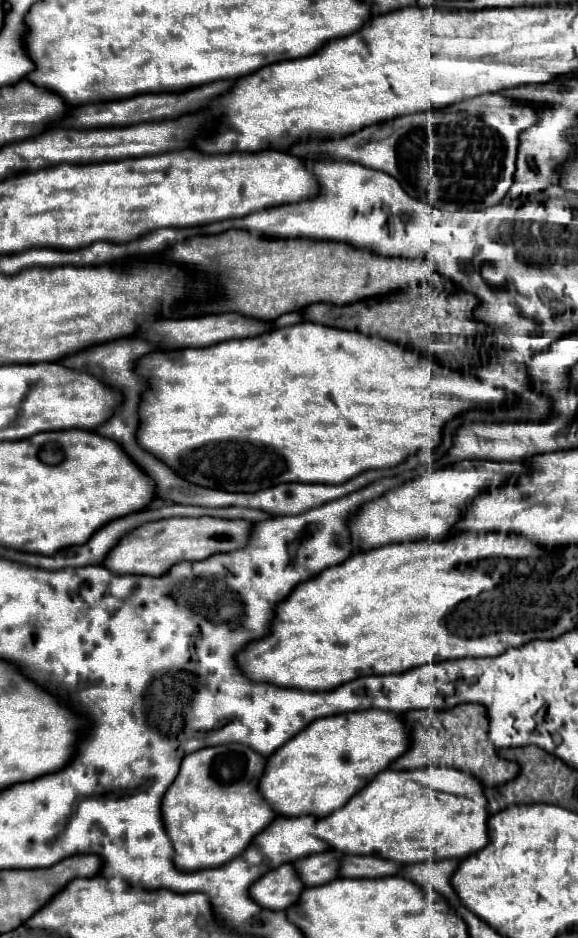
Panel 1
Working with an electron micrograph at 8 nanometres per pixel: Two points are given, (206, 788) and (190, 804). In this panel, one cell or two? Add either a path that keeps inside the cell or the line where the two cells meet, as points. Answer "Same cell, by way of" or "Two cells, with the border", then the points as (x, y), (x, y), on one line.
Same cell, by way of (197, 794)

